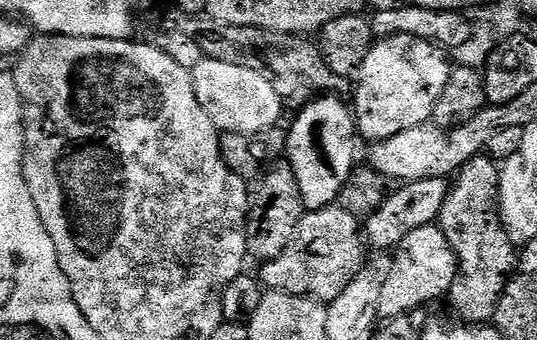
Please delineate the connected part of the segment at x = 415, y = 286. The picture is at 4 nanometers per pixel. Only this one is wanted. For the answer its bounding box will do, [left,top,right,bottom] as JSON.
[379,223,458,318]

